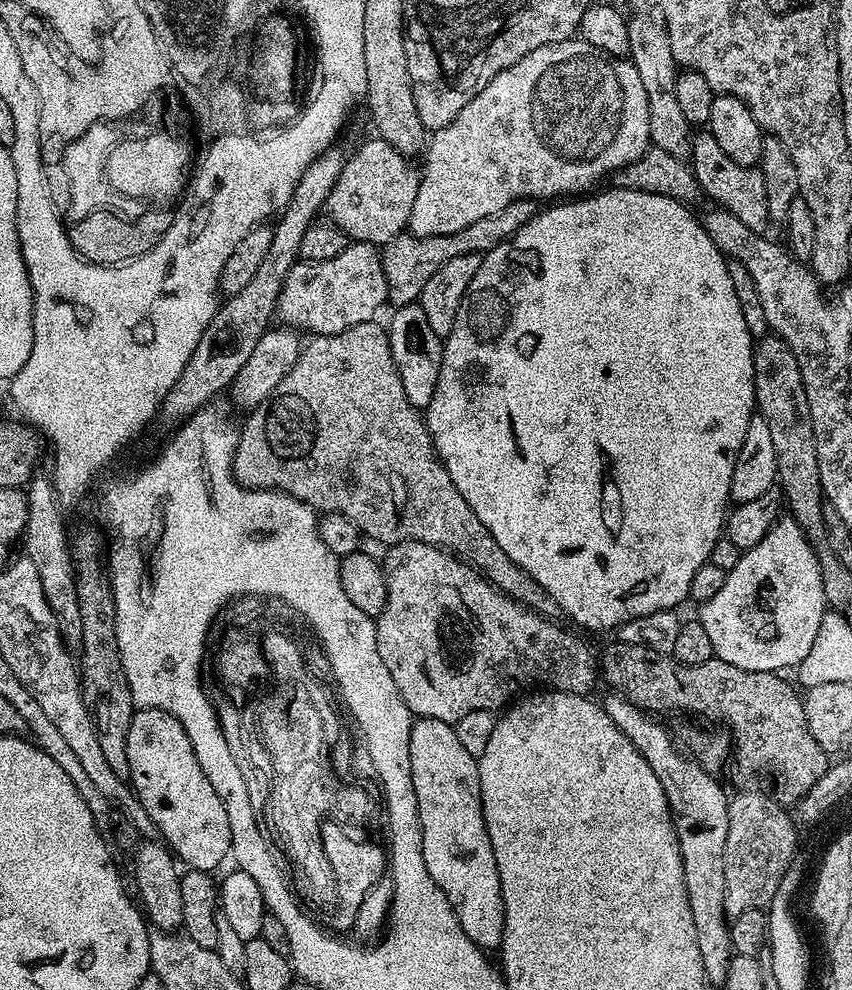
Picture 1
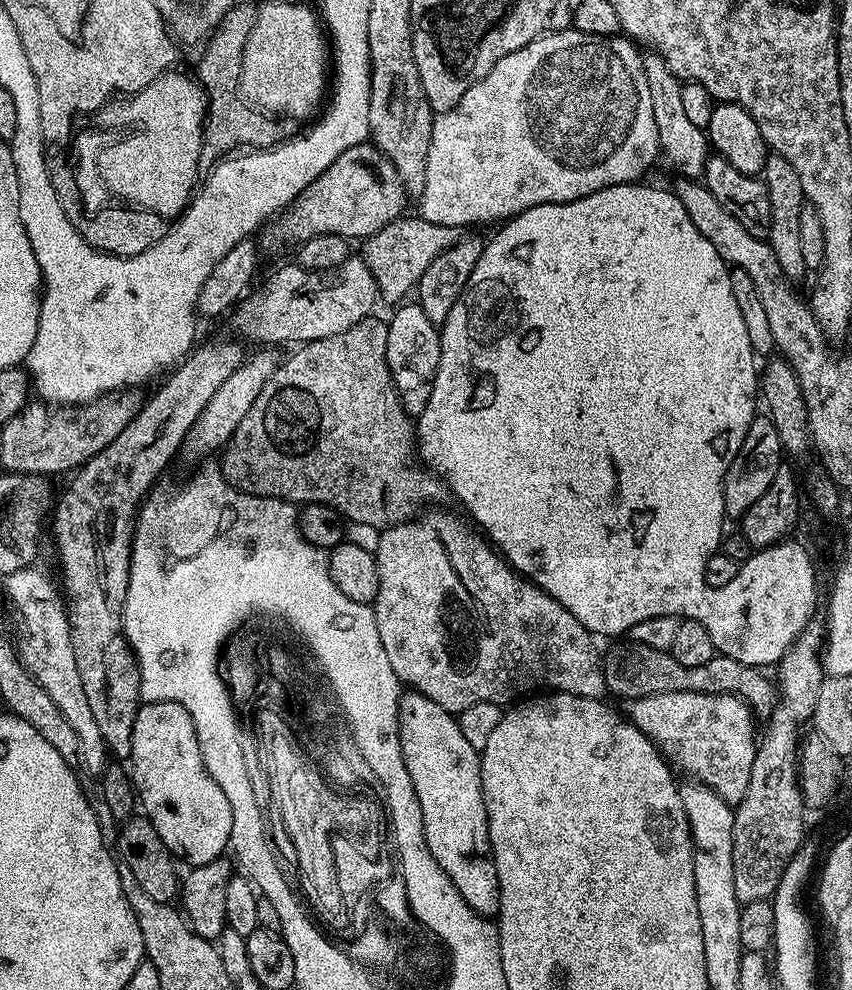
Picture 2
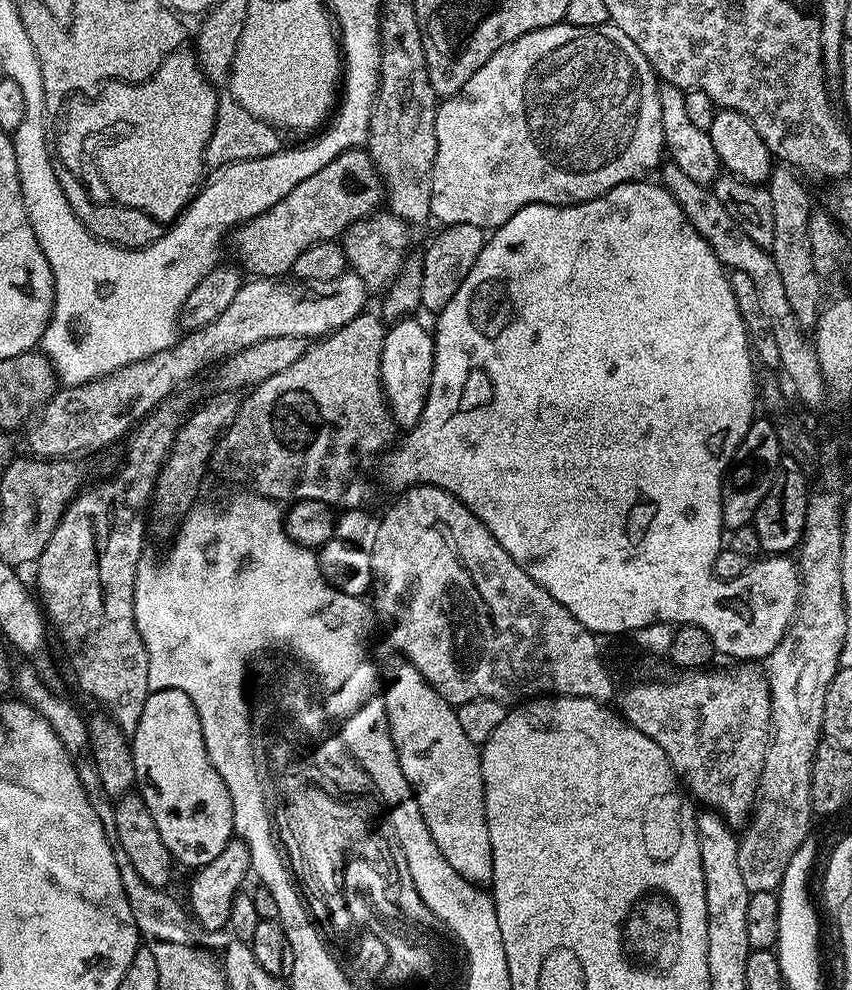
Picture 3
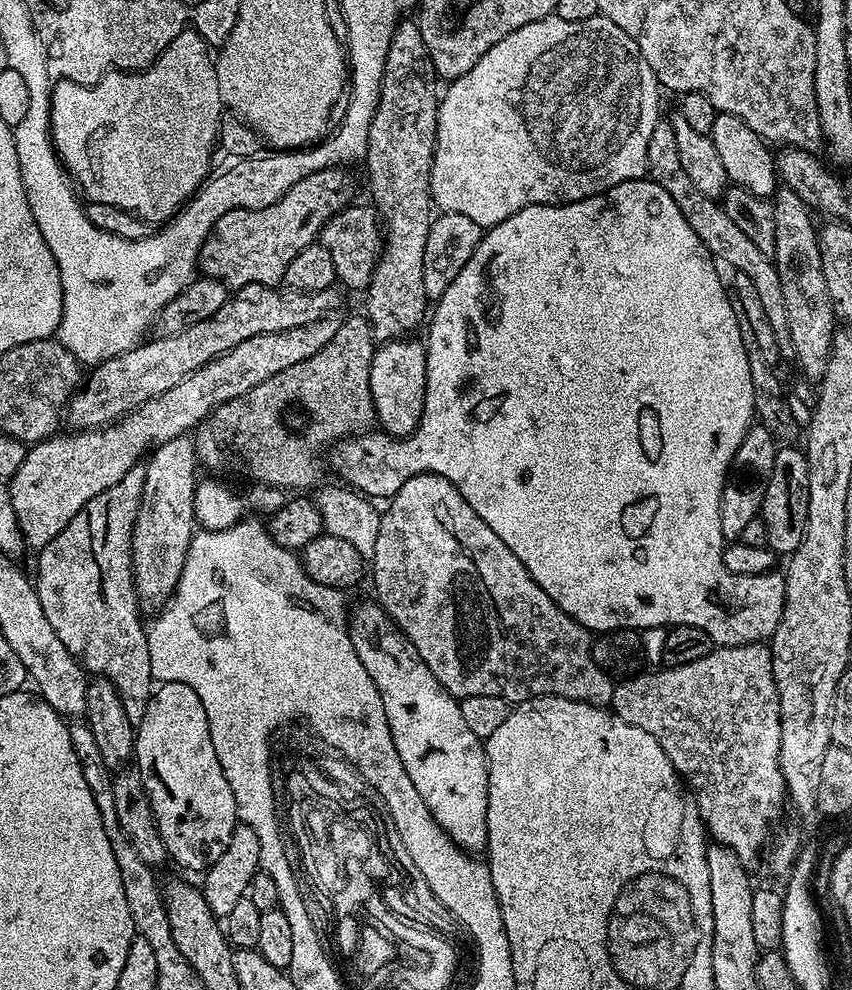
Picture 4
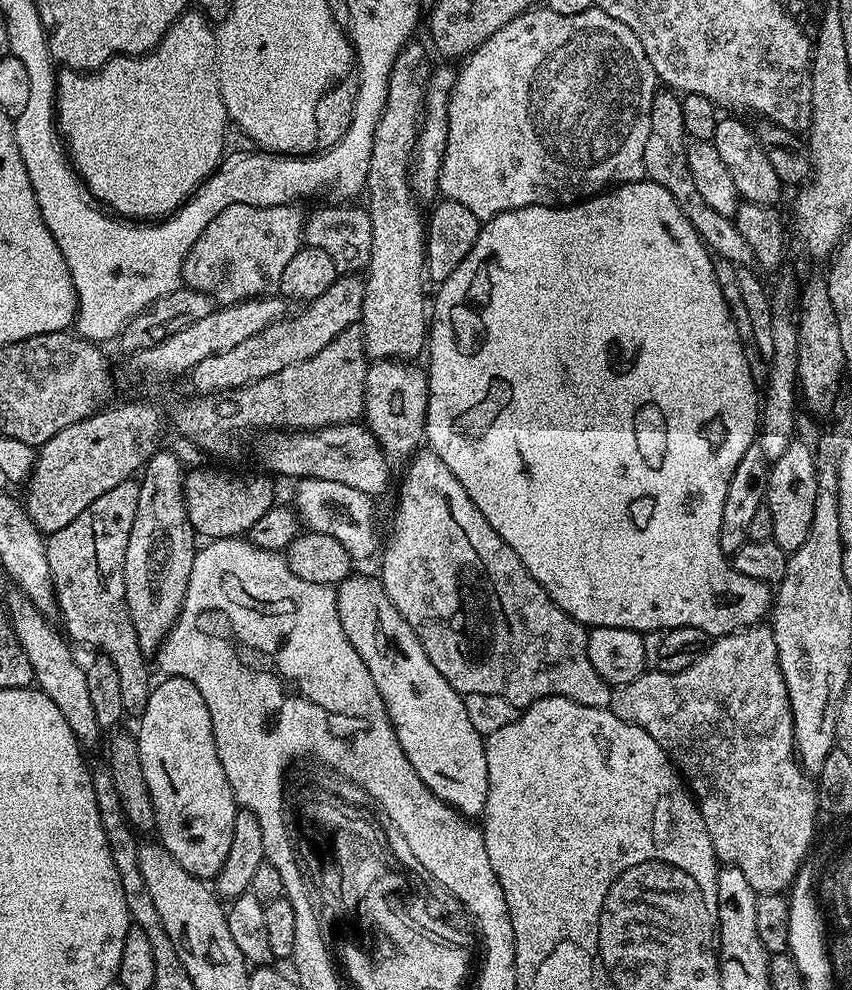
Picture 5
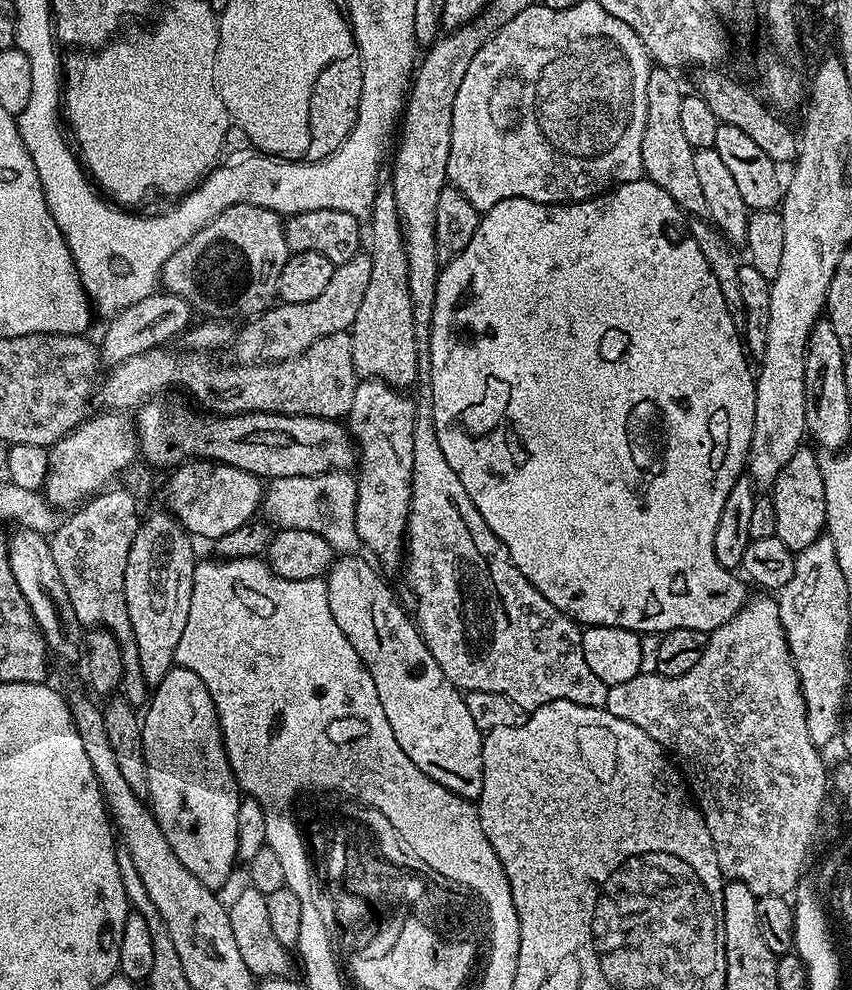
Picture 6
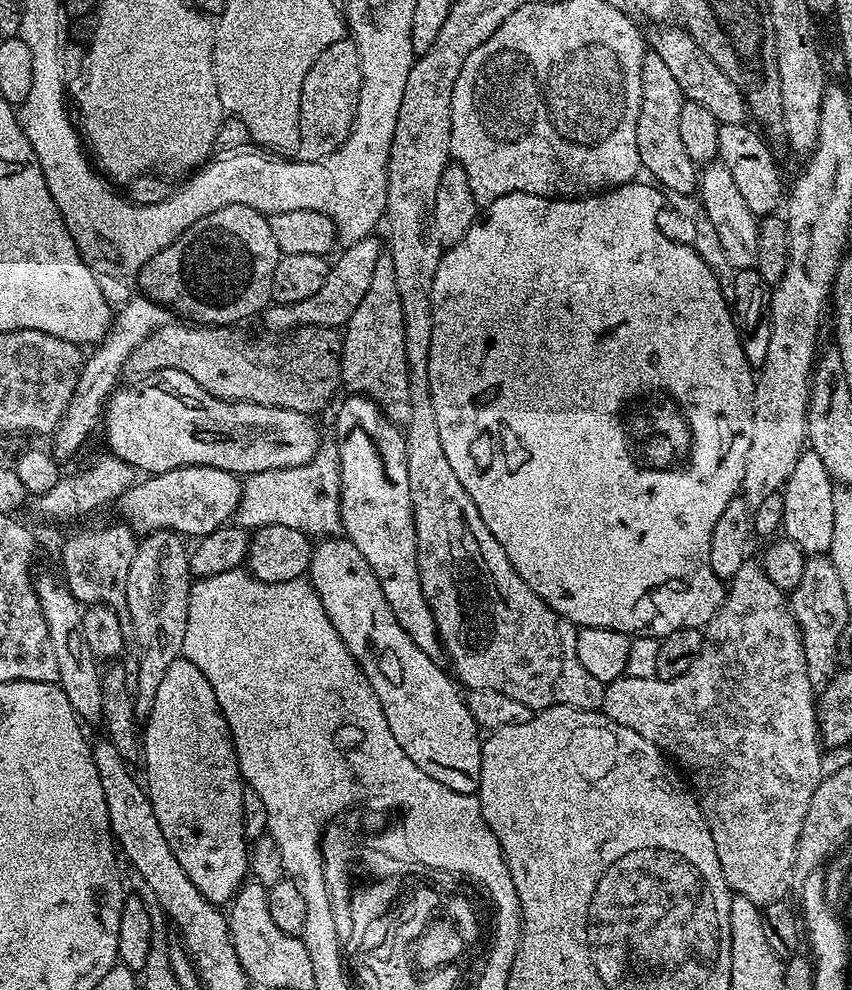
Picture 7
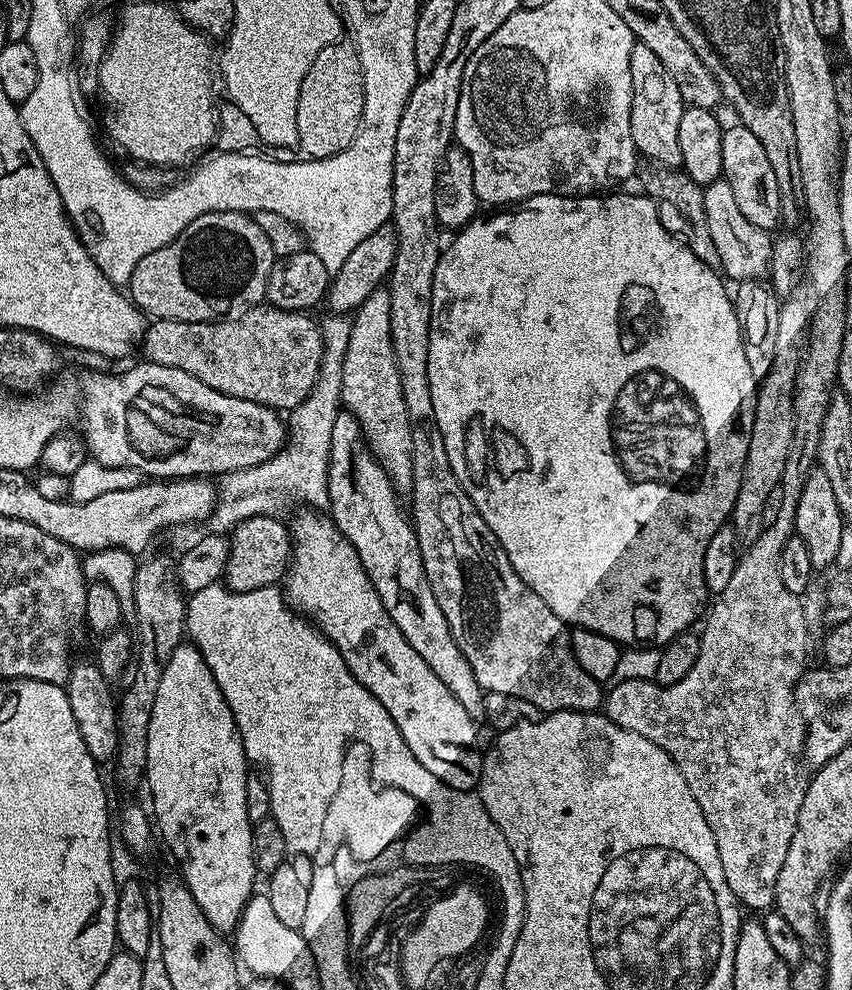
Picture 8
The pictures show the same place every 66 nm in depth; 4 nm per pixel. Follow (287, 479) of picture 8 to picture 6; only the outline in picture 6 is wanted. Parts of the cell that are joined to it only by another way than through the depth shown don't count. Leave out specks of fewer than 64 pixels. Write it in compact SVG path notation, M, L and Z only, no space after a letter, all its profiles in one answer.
M333 470L314 474L313 476L295 476L294 478L278 478L274 482L276 488L276 520L280 528L297 528L310 530L322 538L337 553L356 554L362 545L356 529L356 476L348 470Z

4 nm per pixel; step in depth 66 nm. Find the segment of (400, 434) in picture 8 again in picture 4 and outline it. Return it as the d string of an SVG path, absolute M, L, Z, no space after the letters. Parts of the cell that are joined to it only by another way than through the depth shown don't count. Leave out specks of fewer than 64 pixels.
M401 19L390 38L390 50L386 50L386 70L382 74L382 90L378 98L378 110L370 122L368 139L368 188L372 191L371 203L382 221L384 250L368 284L368 312L366 319L372 326L372 335L377 341L387 342L407 337L416 327L423 325L430 308L426 286L422 286L422 258L426 254L426 234L434 219L434 205L430 178L432 155L436 149L436 110L438 107L438 77L430 62L426 42L422 42L422 30L415 19Z

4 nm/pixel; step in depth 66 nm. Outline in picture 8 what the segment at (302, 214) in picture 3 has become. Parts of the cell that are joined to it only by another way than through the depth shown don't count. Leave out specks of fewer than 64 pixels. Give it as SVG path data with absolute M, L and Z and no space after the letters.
M211 212L194 218L162 250L146 254L134 266L126 292L148 318L178 322L222 320L232 307L250 309L265 303L270 270L276 259L266 234L262 234L262 226L251 215Z

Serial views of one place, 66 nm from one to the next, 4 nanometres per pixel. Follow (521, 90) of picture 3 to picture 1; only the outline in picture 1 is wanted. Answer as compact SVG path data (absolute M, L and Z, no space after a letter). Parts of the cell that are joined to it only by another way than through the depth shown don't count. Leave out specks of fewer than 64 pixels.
M573 38L554 42L546 46L538 46L526 58L514 62L502 74L498 74L482 89L445 128L437 128L431 133L423 153L422 175L418 186L418 198L414 198L414 210L408 219L407 231L414 236L437 236L438 234L454 234L454 230L466 230L470 222L478 222L478 218L486 218L490 214L500 212L502 206L510 206L515 200L535 200L552 202L557 198L572 198L577 194L587 193L595 189L600 179L611 177L612 173L624 168L630 162L642 158L642 154L650 146L650 114L646 102L646 90L642 87L642 78L638 78L638 70L632 65L631 59L607 56L590 46L582 39Z

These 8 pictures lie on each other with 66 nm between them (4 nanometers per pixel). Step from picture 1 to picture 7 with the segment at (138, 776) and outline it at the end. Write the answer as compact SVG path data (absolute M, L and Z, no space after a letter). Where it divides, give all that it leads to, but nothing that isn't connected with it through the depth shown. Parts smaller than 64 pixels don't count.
M183 658L176 660L158 685L154 706L142 728L143 764L148 771L146 791L154 806L154 818L158 818L158 826L162 826L166 842L170 842L170 850L174 850L174 858L178 858L182 870L186 870L186 878L198 886L210 903L227 905L250 872L250 844L244 835L242 822L242 798L246 785L240 779L232 735L218 706L218 698L210 682L206 682L206 674L202 674L194 662Z

